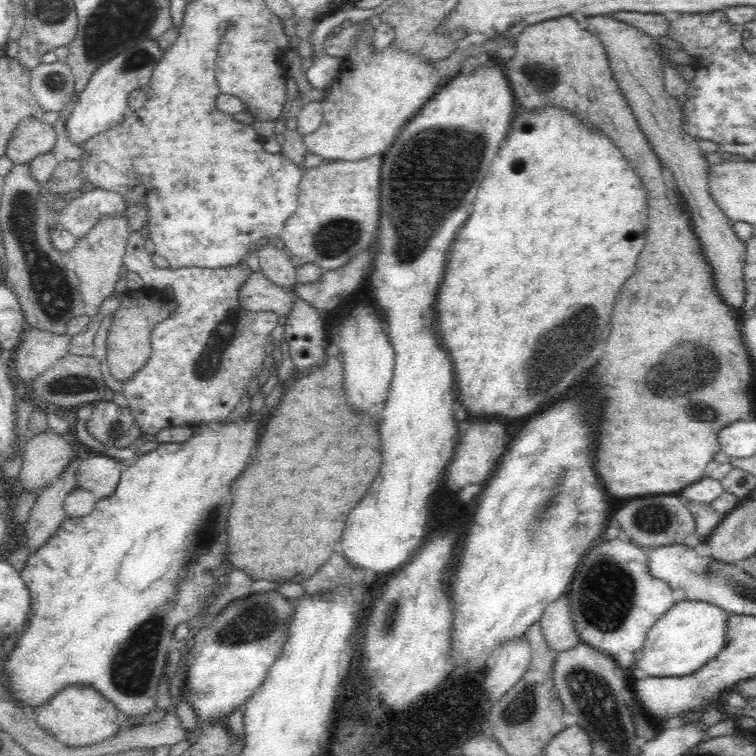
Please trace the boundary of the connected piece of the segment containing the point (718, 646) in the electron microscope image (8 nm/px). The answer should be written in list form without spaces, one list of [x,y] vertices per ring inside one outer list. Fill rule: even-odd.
[[[676,602],[666,614],[662,614],[654,628],[650,628],[646,636],[646,644],[636,658],[636,666],[630,668],[628,674],[636,676],[656,676],[656,678],[676,678],[676,676],[690,676],[698,672],[704,664],[710,664],[722,648],[726,648],[726,626],[728,626],[730,612],[722,610],[710,602]]]

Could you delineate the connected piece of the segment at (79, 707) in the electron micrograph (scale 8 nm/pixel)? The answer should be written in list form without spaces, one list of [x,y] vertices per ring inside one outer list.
[[[66,686],[62,692],[58,692],[58,696],[48,700],[40,708],[34,708],[32,716],[50,736],[58,738],[60,744],[66,744],[70,748],[82,748],[110,740],[122,728],[124,720],[114,702],[104,698],[96,688],[90,686]]]

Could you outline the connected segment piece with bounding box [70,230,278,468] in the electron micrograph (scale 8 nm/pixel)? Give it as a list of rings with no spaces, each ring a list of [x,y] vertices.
[[[134,230],[126,246],[124,266],[132,274],[140,274],[140,282],[144,282],[146,288],[172,286],[178,304],[178,310],[150,334],[152,358],[146,368],[134,374],[132,380],[124,382],[122,394],[126,396],[128,408],[138,422],[140,440],[132,442],[130,448],[124,450],[104,446],[88,432],[86,422],[80,418],[70,432],[76,432],[72,440],[88,444],[94,454],[112,456],[128,468],[138,460],[136,452],[140,446],[148,442],[142,440],[142,436],[156,436],[162,430],[192,428],[196,424],[202,426],[226,420],[240,404],[242,396],[246,396],[248,384],[266,368],[270,358],[268,348],[272,348],[270,342],[274,330],[278,328],[278,320],[258,320],[256,324],[256,314],[242,308],[240,288],[252,274],[246,260],[230,268],[162,270],[152,262],[152,256],[146,250],[144,232]]]

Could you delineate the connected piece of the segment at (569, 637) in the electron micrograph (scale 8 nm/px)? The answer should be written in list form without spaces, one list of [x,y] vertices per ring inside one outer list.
[[[568,594],[558,598],[556,602],[552,602],[544,610],[544,614],[542,614],[542,618],[538,622],[540,622],[542,638],[546,640],[546,646],[554,654],[560,654],[562,650],[570,650],[570,648],[574,648],[574,646],[578,646],[582,642],[580,634],[576,632],[572,614],[570,614]]]

